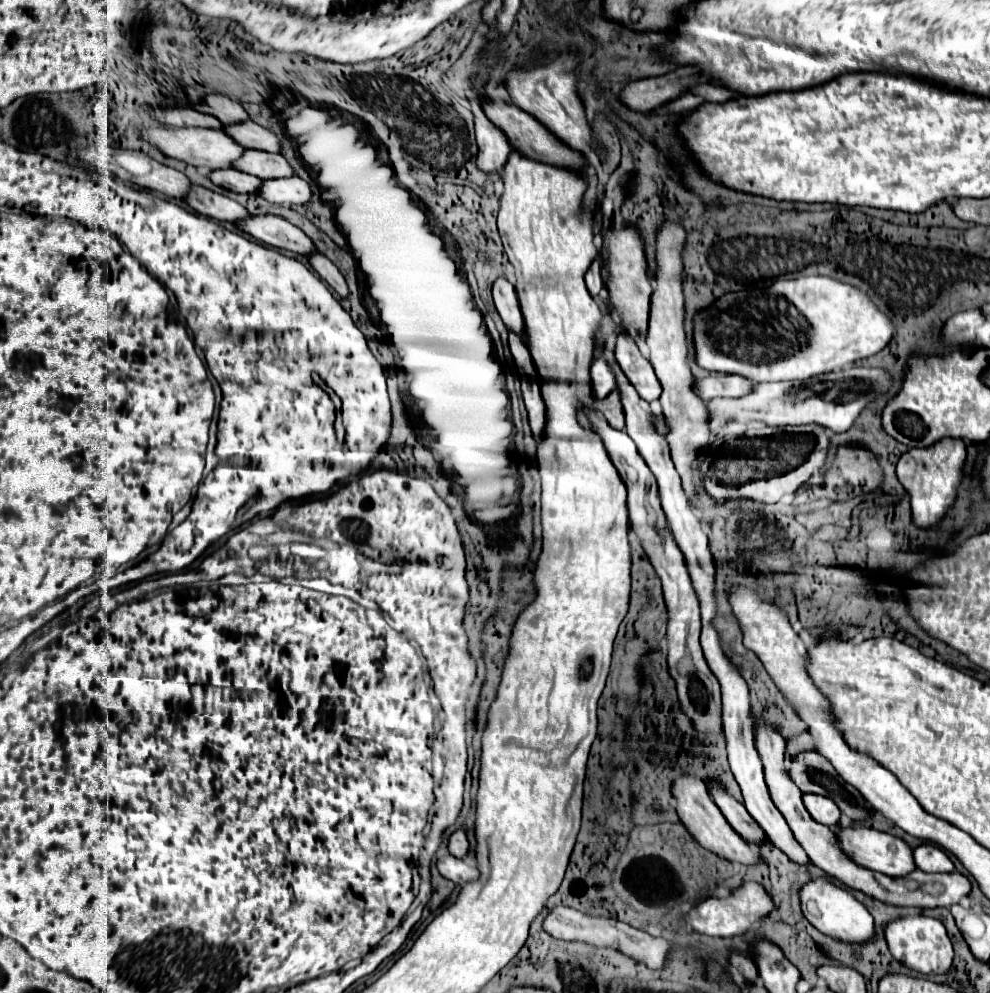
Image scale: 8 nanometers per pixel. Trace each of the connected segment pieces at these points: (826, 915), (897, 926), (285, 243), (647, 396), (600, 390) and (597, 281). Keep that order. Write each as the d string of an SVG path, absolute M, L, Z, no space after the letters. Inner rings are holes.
M827 876L811 878L803 886L799 886L799 900L805 918L823 934L831 934L833 938L843 938L845 942L867 942L873 928L873 916L869 910L853 896L851 890L833 884Z
M907 914L907 916L893 918L885 926L885 938L891 954L911 970L917 970L921 974L943 974L945 970L949 970L953 962L951 940L947 936L943 922L937 918L923 916L923 914Z
M251 216L251 222L237 222L243 232L249 232L255 240L265 242L273 248L289 250L301 256L311 256L317 252L313 240L297 226L291 226L285 218L279 216Z
M621 332L617 336L615 358L617 358L617 364L621 366L623 374L629 378L629 382L635 386L635 390L639 392L639 396L643 400L653 402L659 398L659 394L661 394L659 378L655 376L651 362L639 352L635 340L627 332Z
M597 356L591 364L591 384L595 386L595 396L601 400L605 398L611 390L615 390L615 372L609 366L605 356Z
M595 260L595 262L591 264L591 268L587 270L585 282L587 282L587 288L589 288L591 296L599 296L599 292L601 292L601 288L603 288L603 280L601 280L601 266L599 266L597 260Z

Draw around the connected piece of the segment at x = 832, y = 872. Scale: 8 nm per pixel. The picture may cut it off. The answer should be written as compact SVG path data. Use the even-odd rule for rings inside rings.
M753 718L753 734L755 734L755 748L761 756L763 766L765 766L765 782L769 786L769 794L771 794L775 806L785 816L787 824L791 826L791 830L795 834L795 840L803 846L803 850L807 852L807 856L811 858L811 862L815 866L825 870L829 876L839 878L849 888L861 890L861 892L865 892L873 898L879 898L879 900L883 900L887 904L895 904L895 906L917 906L917 908L945 906L945 908L949 908L949 906L953 906L953 904L957 904L957 902L961 902L963 898L969 896L971 882L969 882L967 876L963 876L957 870L949 872L949 874L929 874L929 872L923 872L923 870L915 870L907 878L891 878L891 876L883 876L881 872L869 870L869 868L853 862L851 856L847 852L843 852L843 848L839 844L839 838L831 830L831 826L815 822L811 818L811 814L805 810L805 806L801 802L803 792L785 774L785 764L783 764L785 740L779 736L775 726Z

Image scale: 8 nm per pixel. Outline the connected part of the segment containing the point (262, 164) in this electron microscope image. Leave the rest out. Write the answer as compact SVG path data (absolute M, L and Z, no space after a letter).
M245 150L243 158L235 164L235 168L247 174L253 174L261 180L295 176L291 164L281 154L271 154L261 150Z

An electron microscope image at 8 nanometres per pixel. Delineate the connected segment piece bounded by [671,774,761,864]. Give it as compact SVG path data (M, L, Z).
M683 774L679 778L673 780L673 796L677 800L677 814L681 818L681 822L687 826L687 830L695 836L695 840L709 848L711 852L731 860L731 862L741 862L741 864L757 864L761 858L759 854L755 854L749 844L735 834L735 830L731 828L731 824L725 820L725 816L721 814L721 810L715 806L715 802L711 800L705 784L701 778L697 778L695 774Z

